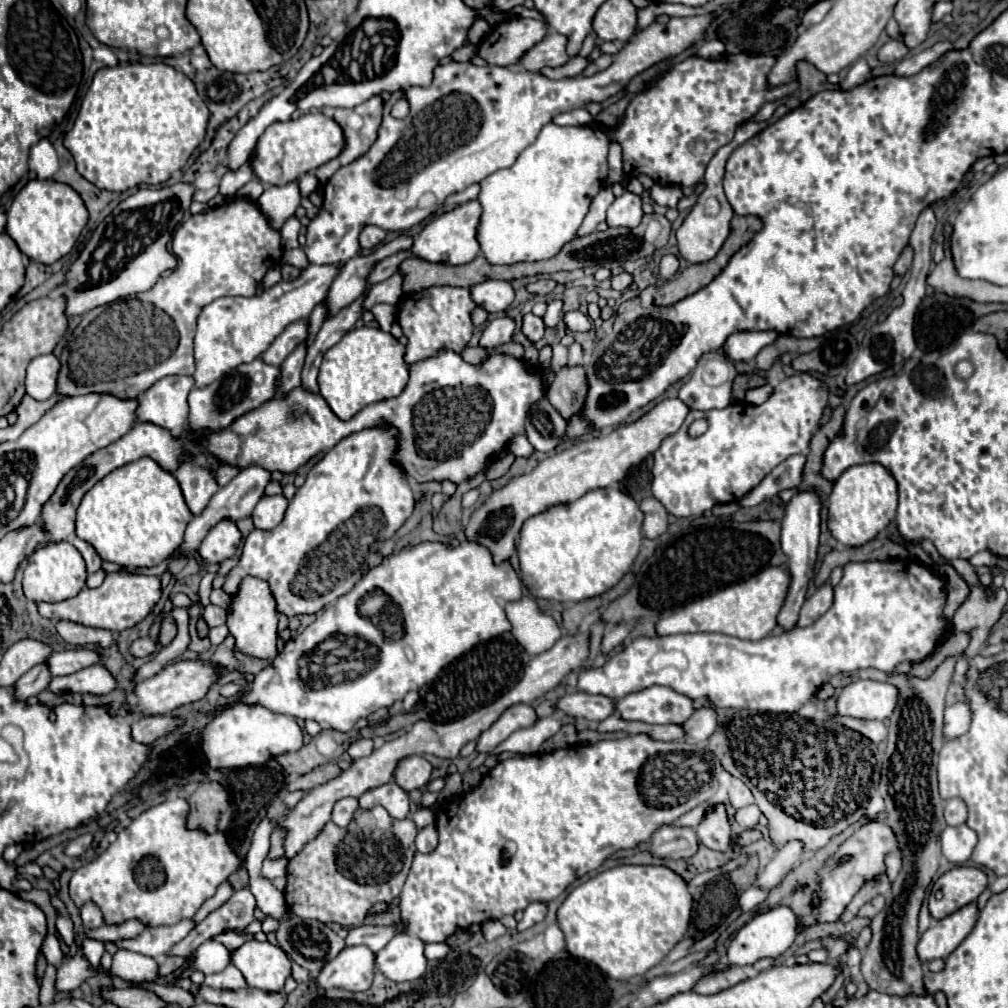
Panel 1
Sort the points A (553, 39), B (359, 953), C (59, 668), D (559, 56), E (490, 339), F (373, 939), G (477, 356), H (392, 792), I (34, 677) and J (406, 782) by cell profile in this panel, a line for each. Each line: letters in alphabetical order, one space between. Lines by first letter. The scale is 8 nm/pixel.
A D
B
C
E
F
G
H
I
J

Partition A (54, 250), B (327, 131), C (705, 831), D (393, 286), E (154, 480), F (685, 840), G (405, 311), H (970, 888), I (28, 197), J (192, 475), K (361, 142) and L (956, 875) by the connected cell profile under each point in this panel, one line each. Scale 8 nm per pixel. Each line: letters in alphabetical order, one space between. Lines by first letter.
A I
B
C
D
E
F
G
H L
J
K

